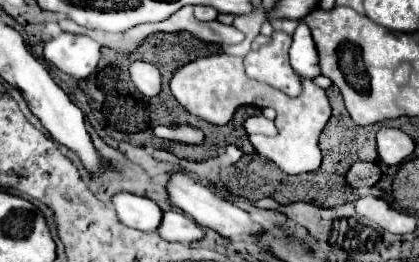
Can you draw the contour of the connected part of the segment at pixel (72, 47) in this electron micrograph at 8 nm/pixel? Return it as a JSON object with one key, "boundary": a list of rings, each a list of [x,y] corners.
{"boundary":[[[60,32],[44,46],[44,58],[74,78],[88,78],[98,66],[100,48],[88,36]]]}

